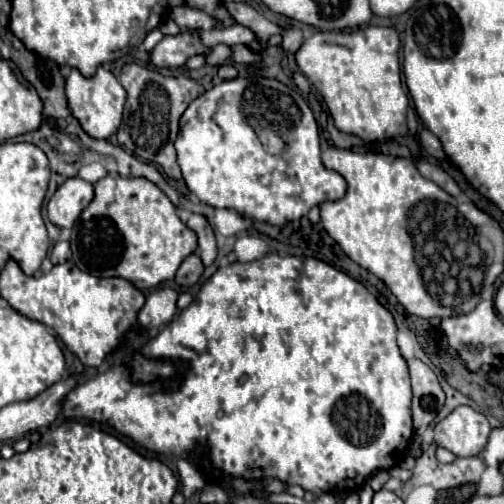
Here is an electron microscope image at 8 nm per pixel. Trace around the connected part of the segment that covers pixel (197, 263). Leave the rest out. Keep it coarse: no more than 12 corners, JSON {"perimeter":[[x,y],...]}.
{"perimeter":[[198,255],[186,257],[174,281],[192,287],[204,265]]}

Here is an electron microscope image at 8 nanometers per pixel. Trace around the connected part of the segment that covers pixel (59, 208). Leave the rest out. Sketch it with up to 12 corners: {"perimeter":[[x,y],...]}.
{"perimeter":[[66,179],[46,213],[56,227],[72,227],[92,201],[94,187]]}

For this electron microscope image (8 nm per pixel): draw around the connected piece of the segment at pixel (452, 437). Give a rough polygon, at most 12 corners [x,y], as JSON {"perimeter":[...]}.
{"perimeter":[[456,407],[434,427],[434,445],[478,455],[490,435],[486,415]]}

